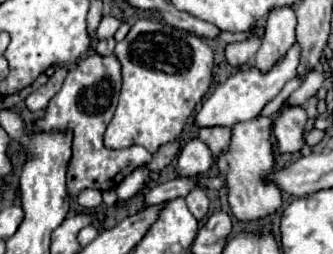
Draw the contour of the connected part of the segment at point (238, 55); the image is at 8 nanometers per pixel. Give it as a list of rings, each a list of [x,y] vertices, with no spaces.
[[[252,35],[246,41],[236,41],[236,43],[228,43],[226,45],[226,59],[230,65],[234,67],[246,67],[246,61],[250,61],[250,57],[256,55],[258,47],[260,47],[262,39]]]

